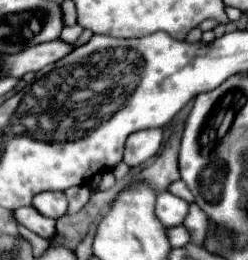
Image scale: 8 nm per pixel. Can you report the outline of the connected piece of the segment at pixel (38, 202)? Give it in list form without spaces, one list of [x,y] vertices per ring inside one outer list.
[[[41,193],[33,197],[33,207],[51,219],[59,219],[67,211],[67,199],[63,193]]]

